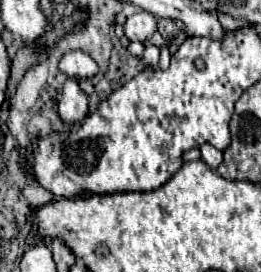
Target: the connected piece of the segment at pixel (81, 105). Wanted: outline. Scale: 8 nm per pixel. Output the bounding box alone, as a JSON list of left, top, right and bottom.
[58,77,88,123]

